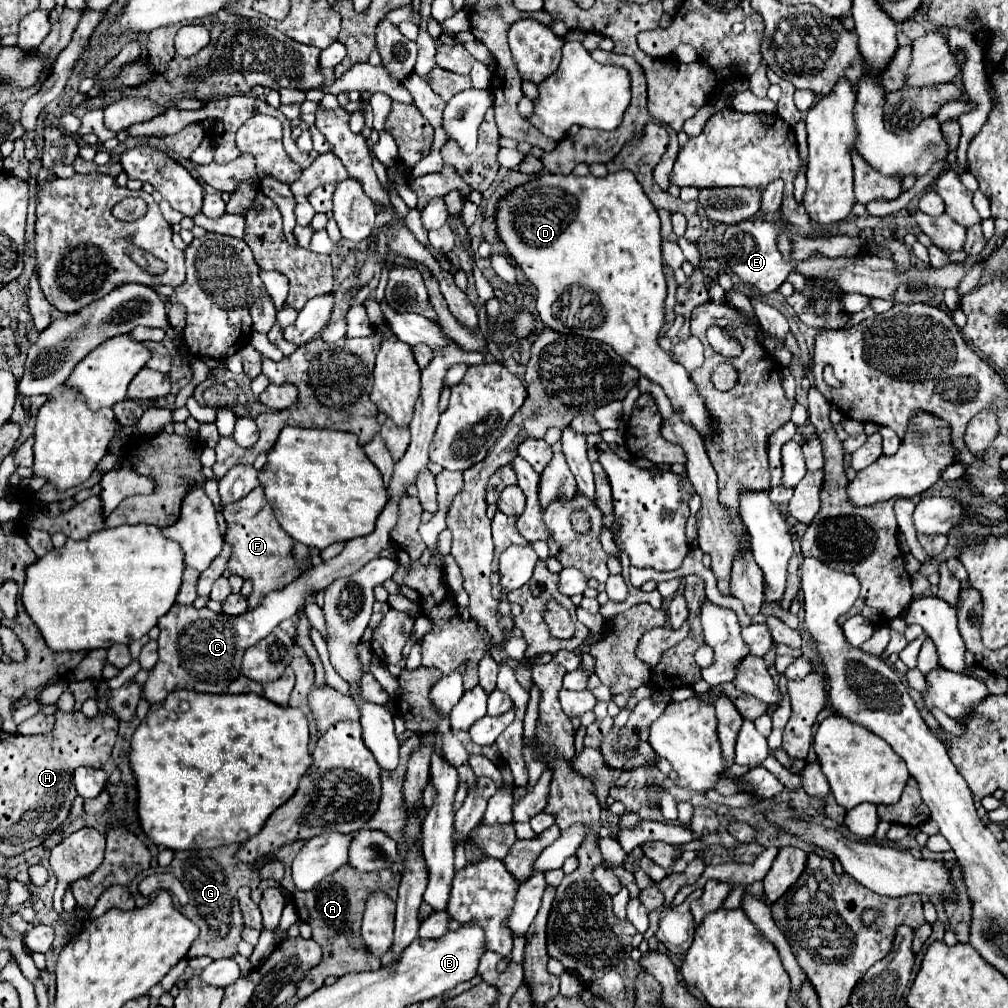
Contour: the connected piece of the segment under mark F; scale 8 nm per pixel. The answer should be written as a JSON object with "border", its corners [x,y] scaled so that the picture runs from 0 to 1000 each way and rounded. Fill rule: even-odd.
{"border":[[[255,482],[249,486],[241,496],[235,500],[227,500],[221,504],[221,512],[225,518],[225,528],[223,528],[223,538],[229,540],[229,554],[225,560],[227,569],[235,569],[239,573],[249,573],[251,575],[251,587],[245,593],[247,605],[255,603],[263,589],[271,585],[283,583],[287,577],[297,573],[297,565],[293,556],[289,554],[289,542],[291,536],[281,524],[275,520],[271,506],[267,504],[261,484]]]}

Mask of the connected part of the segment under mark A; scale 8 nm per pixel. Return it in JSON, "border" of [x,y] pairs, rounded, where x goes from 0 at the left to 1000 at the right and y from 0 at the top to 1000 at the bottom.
{"border":[[[338,859],[332,867],[324,869],[320,875],[316,875],[311,883],[307,885],[293,885],[291,897],[295,901],[295,907],[301,915],[305,915],[311,921],[311,933],[316,935],[320,940],[320,952],[314,956],[311,962],[303,966],[299,972],[293,990],[305,990],[313,982],[320,978],[320,972],[324,968],[342,968],[346,964],[368,964],[378,960],[378,952],[370,950],[362,944],[358,931],[356,931],[356,921],[358,921],[358,911],[362,903],[362,895],[368,887],[380,885],[388,893],[394,891],[394,881],[396,881],[396,867],[390,867],[388,863],[378,863],[378,865],[350,865],[346,859]]]}

